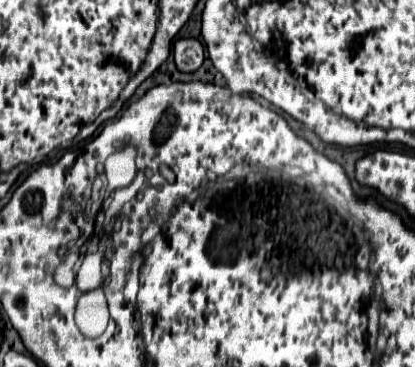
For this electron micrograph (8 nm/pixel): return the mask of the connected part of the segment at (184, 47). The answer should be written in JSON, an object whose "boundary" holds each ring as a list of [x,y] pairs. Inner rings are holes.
{"boundary":[[[177,39],[173,45],[175,65],[183,73],[193,73],[203,63],[203,45],[197,39]]]}

